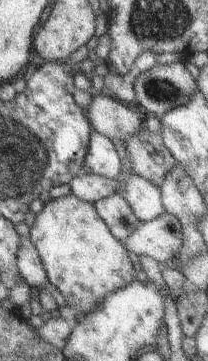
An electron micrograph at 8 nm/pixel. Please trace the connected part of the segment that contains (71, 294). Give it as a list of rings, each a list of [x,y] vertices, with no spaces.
[[[74,195],[44,203],[34,217],[28,236],[47,283],[62,295],[66,305],[77,309],[77,317],[90,313],[90,309],[96,311],[98,303],[108,293],[137,280],[137,267],[130,262],[123,243],[110,235],[92,204],[80,201]]]

